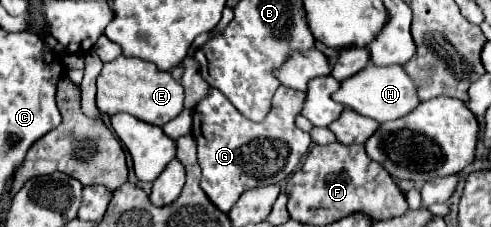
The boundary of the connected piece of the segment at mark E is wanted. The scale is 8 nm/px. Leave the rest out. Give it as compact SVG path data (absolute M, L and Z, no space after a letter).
M119 56L103 64L97 78L97 106L105 116L127 112L143 122L163 126L183 110L183 86L169 72L159 72L151 62Z

